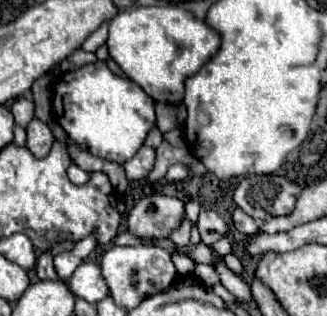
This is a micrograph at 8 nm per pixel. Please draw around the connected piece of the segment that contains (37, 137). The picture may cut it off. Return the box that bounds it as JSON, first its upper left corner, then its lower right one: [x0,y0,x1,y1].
[26,119,54,157]

